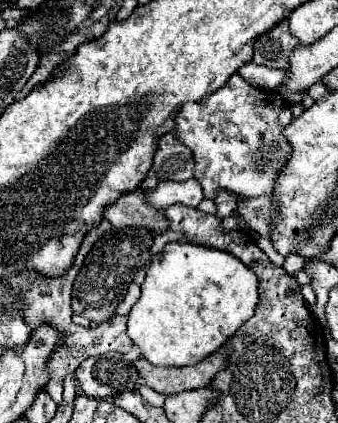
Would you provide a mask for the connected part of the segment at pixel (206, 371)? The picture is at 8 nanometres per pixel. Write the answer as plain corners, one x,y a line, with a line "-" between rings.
220,348
218,352
210,354
196,366
184,366
184,368
156,368
148,360
140,358
136,360
136,368
140,376
146,380
146,386
160,394
178,394
184,390
196,390
204,388
216,378
218,370
224,370
228,366
230,352

